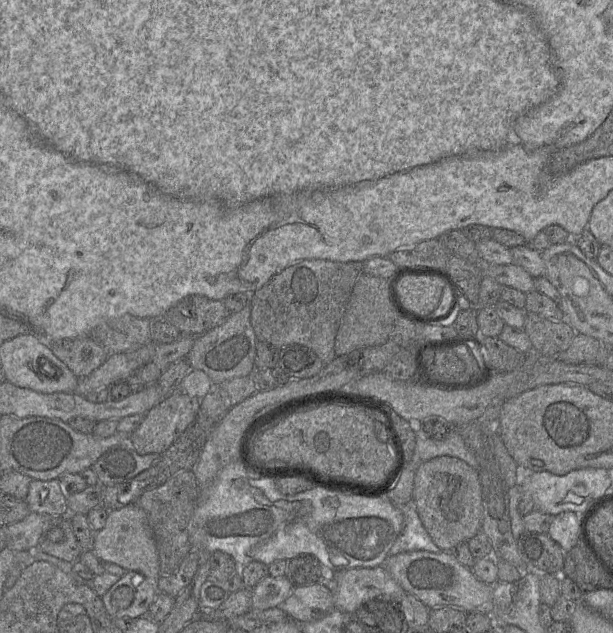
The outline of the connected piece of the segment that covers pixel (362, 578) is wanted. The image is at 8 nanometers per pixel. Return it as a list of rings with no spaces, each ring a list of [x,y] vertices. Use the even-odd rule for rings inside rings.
[[[383,566],[342,570],[334,574],[326,573],[326,579],[320,582],[330,585],[334,607],[344,613],[354,614],[361,605],[378,596],[403,597],[406,594]]]

